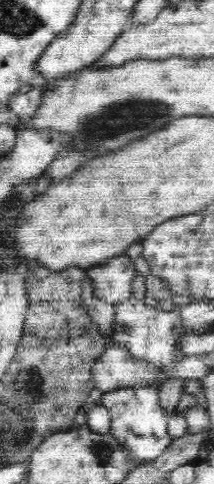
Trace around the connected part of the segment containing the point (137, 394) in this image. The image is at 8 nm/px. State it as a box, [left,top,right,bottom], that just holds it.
[100,386,172,463]

